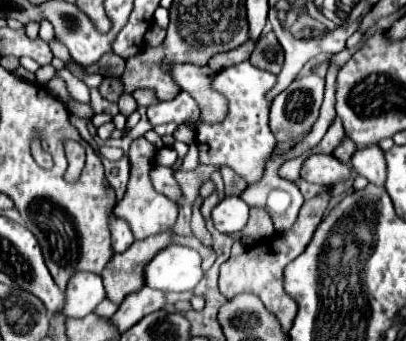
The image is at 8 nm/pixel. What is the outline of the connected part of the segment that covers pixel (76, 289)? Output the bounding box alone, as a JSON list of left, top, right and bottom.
[63,273,107,317]

